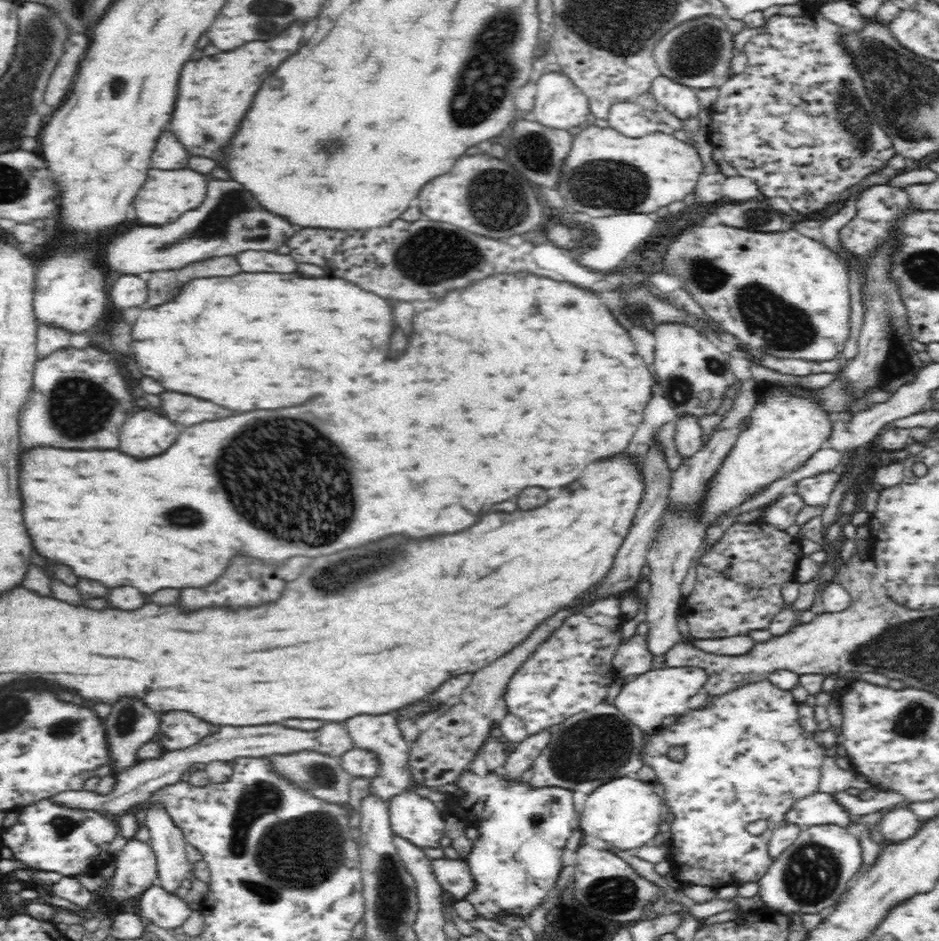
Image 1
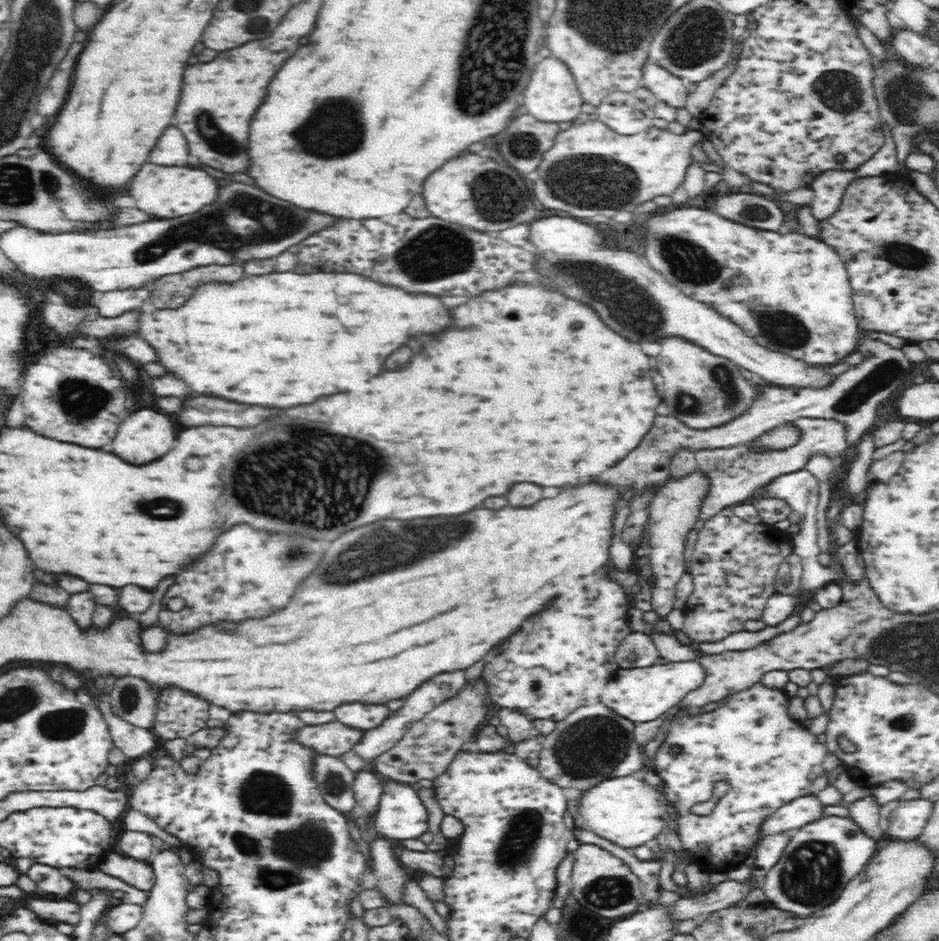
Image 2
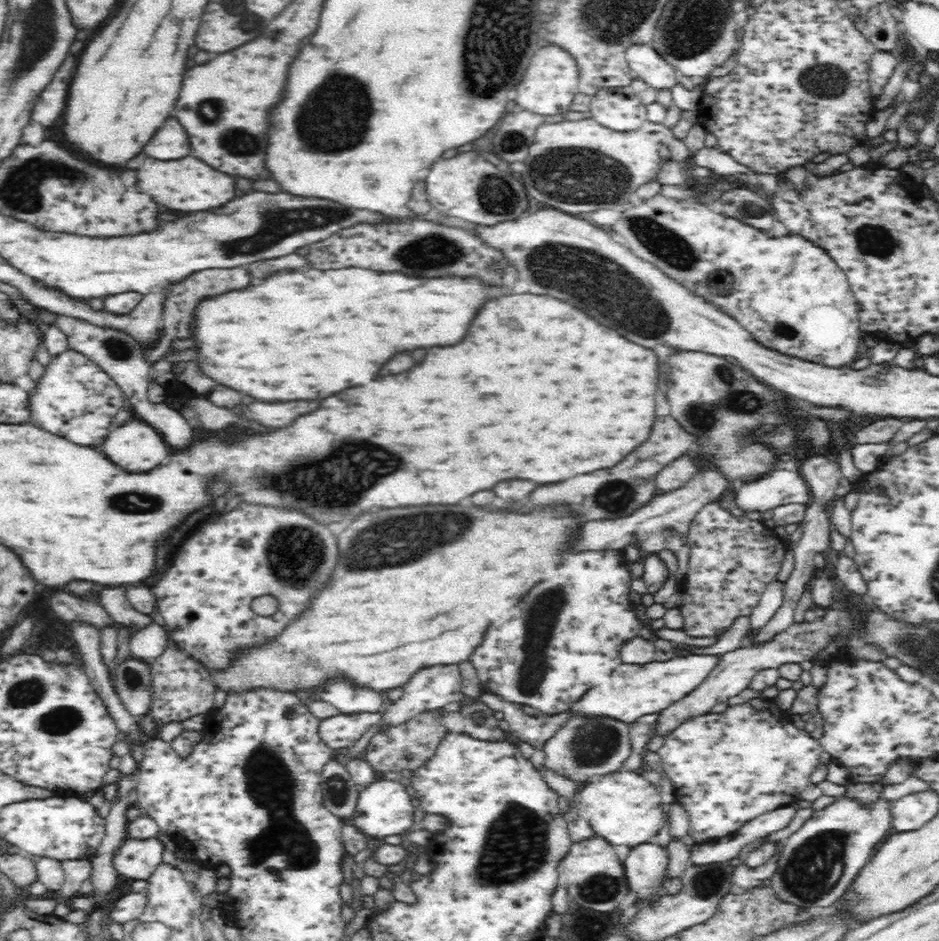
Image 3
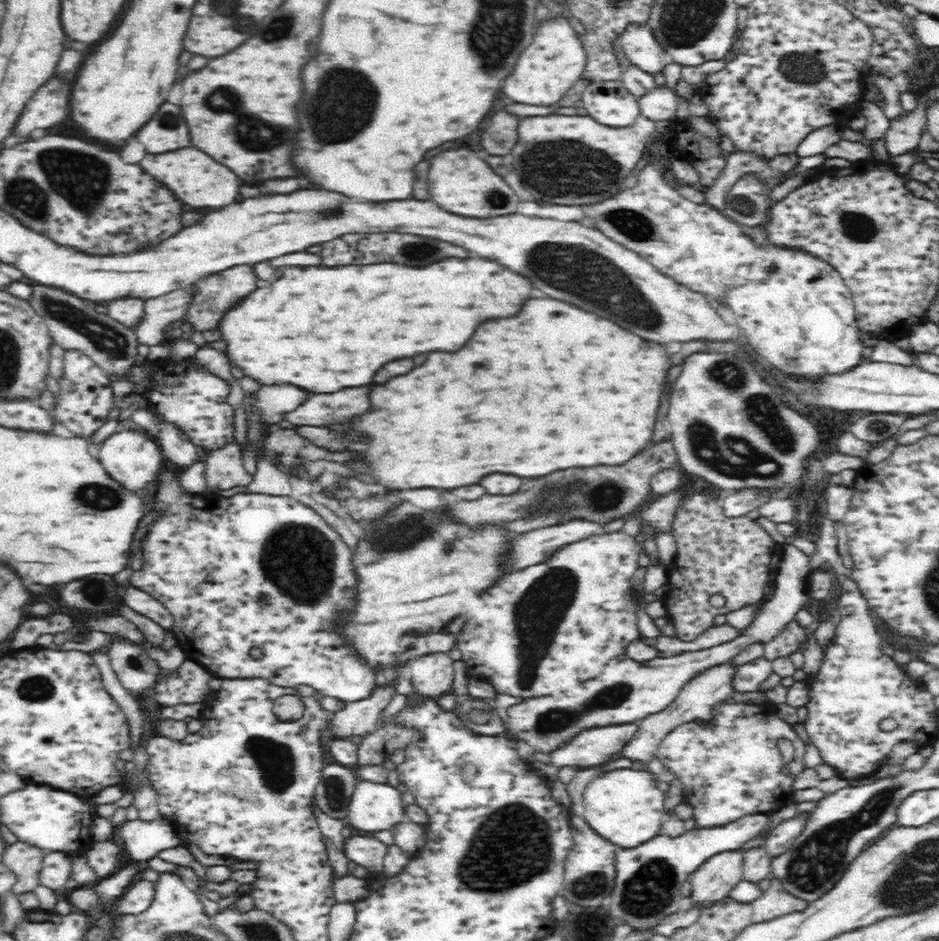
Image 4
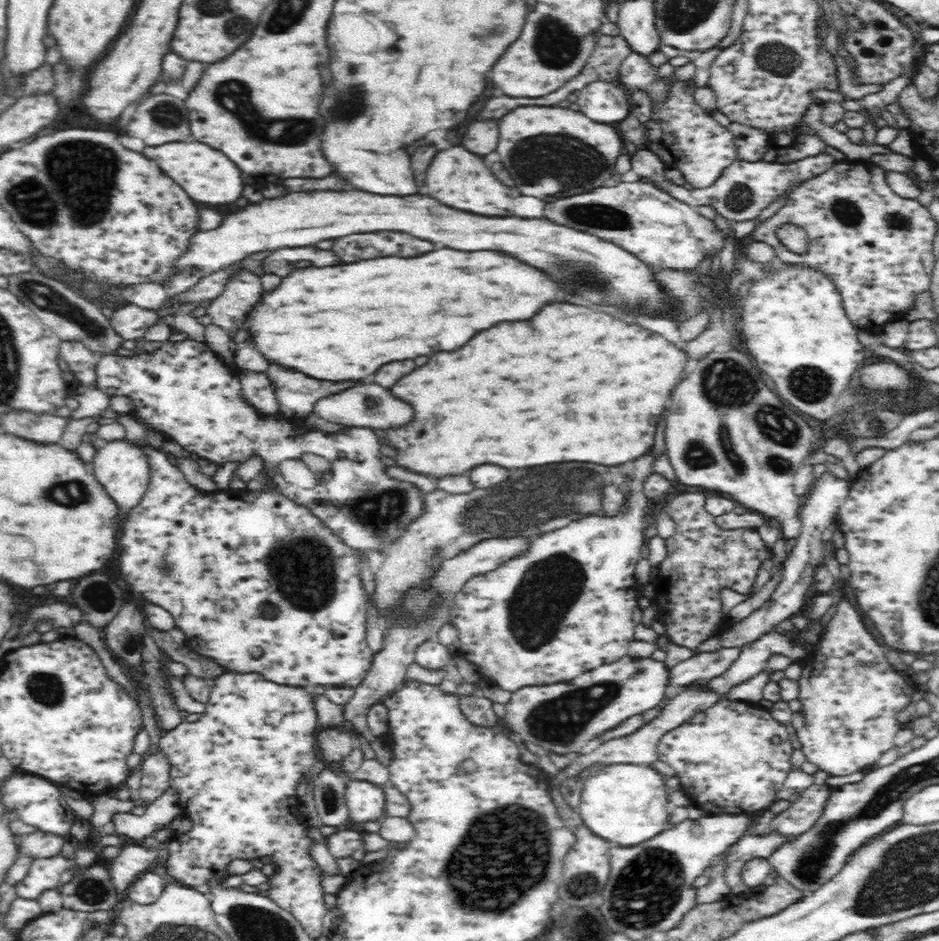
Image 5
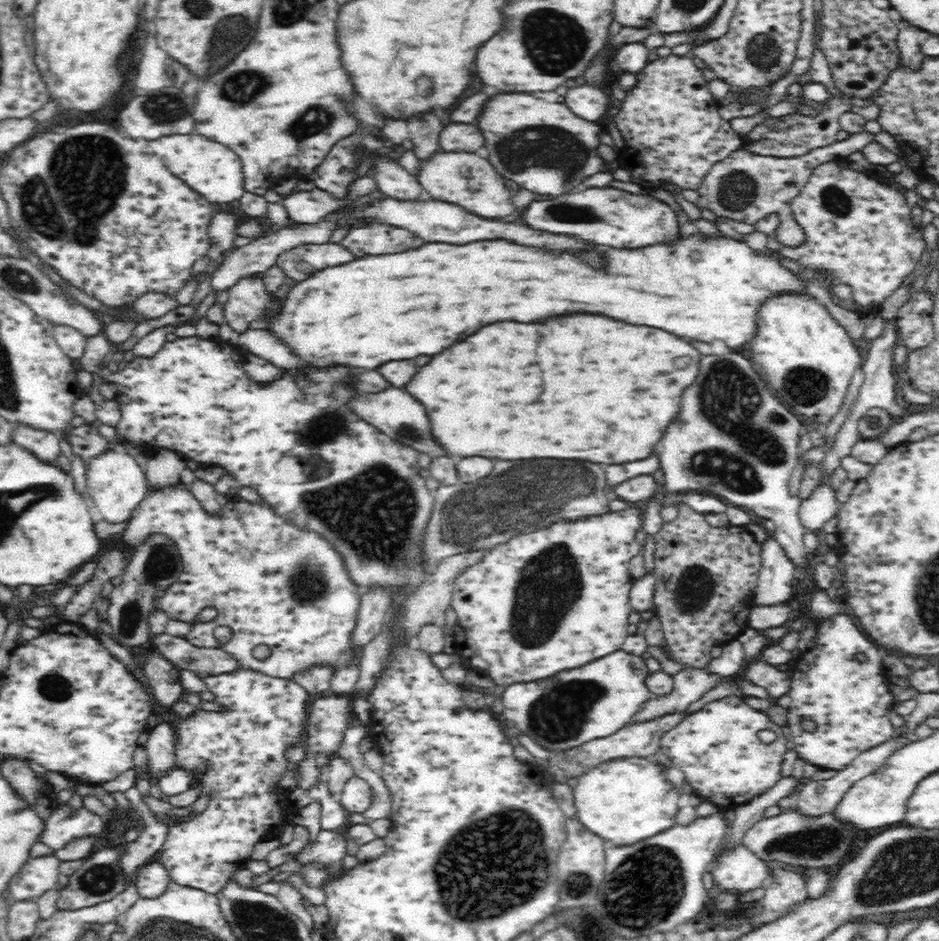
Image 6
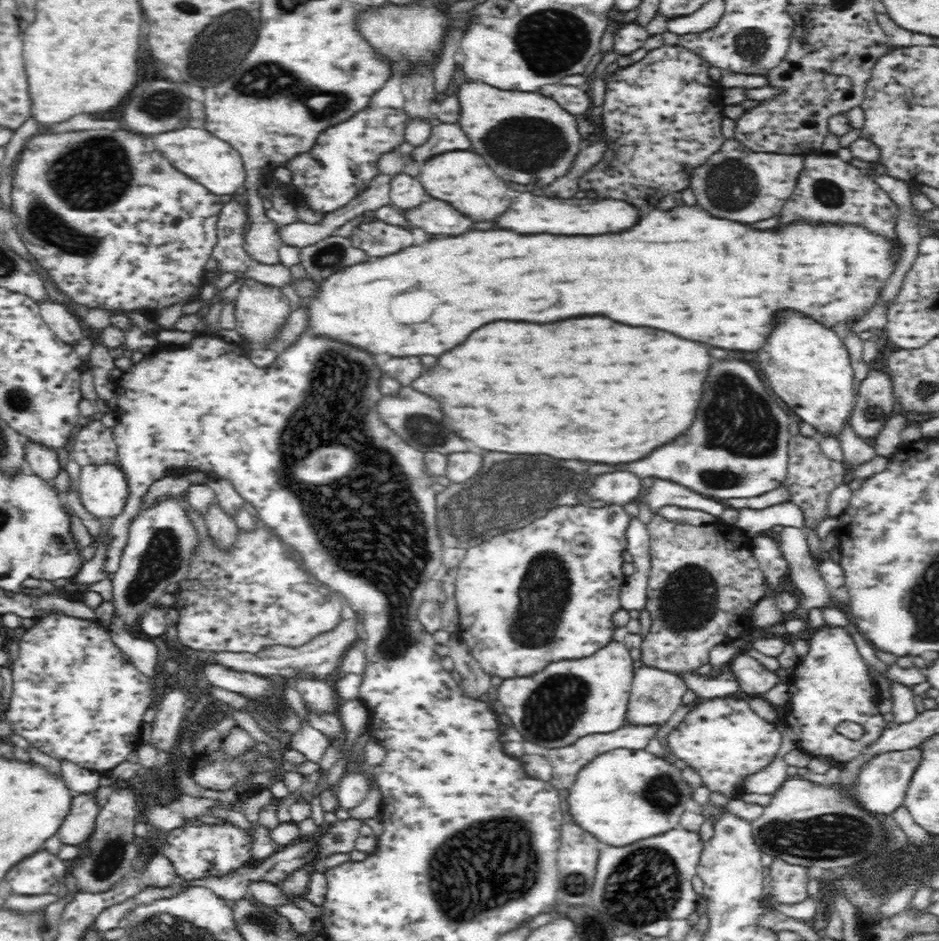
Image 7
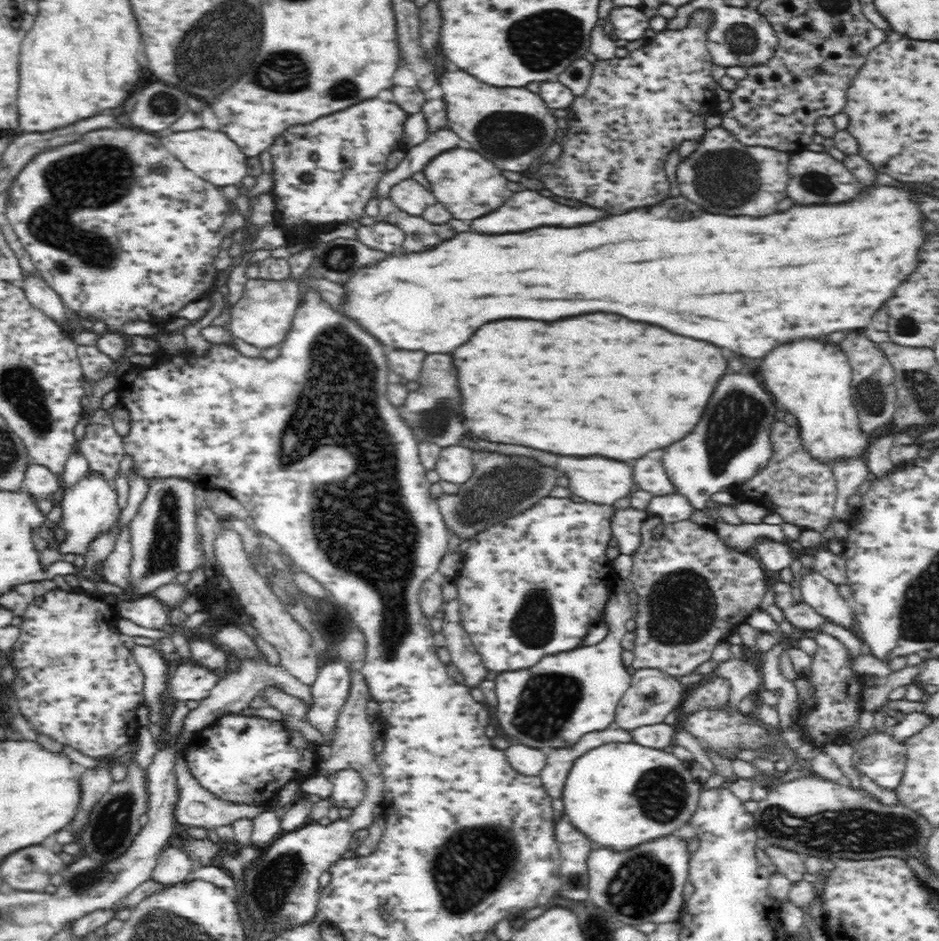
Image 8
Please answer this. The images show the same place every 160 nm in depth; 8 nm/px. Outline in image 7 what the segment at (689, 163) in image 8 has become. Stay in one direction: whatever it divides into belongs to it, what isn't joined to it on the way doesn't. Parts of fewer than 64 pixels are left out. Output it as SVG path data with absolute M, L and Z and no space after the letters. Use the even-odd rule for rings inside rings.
M727 139L723 147L712 158L699 166L692 172L690 187L698 200L698 206L708 210L716 218L726 218L732 222L742 222L742 224L752 224L760 220L768 220L772 216L779 214L779 210L784 208L788 198L795 191L796 184L799 183L801 173L804 170L804 160L808 155L784 155L750 151L738 139Z

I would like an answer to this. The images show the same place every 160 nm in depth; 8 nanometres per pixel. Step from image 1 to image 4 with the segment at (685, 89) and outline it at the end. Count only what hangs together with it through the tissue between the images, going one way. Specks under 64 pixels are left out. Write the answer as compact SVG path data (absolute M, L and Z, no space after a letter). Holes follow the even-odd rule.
M630 24L624 35L620 36L620 50L628 58L630 66L652 76L660 74L668 64L672 64L671 56L660 47L649 29L649 24Z

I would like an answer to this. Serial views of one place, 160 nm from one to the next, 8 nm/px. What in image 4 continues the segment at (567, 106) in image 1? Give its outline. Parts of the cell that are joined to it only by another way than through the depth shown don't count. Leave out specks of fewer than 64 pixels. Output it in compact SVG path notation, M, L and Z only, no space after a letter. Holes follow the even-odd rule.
M565 14L558 18L544 19L536 28L534 44L524 50L524 56L520 58L514 74L504 82L502 92L510 100L531 106L556 107L564 99L566 92L580 80L586 57L581 40L568 23L568 18Z

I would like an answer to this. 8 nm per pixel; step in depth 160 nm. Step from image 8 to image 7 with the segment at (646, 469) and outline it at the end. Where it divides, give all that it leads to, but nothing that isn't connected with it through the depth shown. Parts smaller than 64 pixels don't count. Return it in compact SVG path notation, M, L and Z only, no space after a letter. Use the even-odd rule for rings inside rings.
M656 479L656 482L644 491L640 502L646 504L654 516L659 515L660 508L668 505L687 508L688 510L700 510L718 518L726 508L714 498L704 496L685 486L662 479Z

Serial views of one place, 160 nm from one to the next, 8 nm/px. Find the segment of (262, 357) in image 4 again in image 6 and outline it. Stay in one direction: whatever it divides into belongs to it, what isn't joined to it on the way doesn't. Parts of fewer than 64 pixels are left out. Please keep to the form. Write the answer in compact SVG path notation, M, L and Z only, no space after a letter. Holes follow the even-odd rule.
M690 236L686 238L682 244L674 246L674 248L646 248L644 252L620 252L620 250L608 250L610 256L610 274L598 274L592 272L592 268L580 264L576 258L572 256L548 256L548 254L540 254L536 250L528 250L528 248L520 248L516 244L504 242L504 240L494 240L488 244L466 244L466 246L452 246L452 244L424 244L418 250L412 252L402 252L402 254L384 254L384 256L366 256L362 260L352 260L348 264L342 266L334 266L334 268L324 268L320 272L314 272L312 276L308 276L306 280L294 284L290 288L290 292L284 300L284 304L280 302L280 310L278 314L268 322L268 330L272 332L274 338L278 338L294 356L298 356L306 366L312 368L334 368L334 366L346 366L346 368L366 368L366 370L376 370L378 366L390 362L390 360L412 360L416 356L434 356L462 340L466 340L468 336L472 336L474 332L478 332L482 326L494 324L494 322L502 322L502 320L514 320L514 322L532 322L532 320L544 320L548 316L556 316L556 314L566 314L566 312L592 312L592 314L606 314L612 316L616 320L624 320L630 324L644 324L644 326L652 326L652 328L662 328L674 336L688 336L694 340L702 340L702 342L710 342L714 338L724 340L730 348L742 346L748 342L748 338L754 334L756 328L756 320L754 314L758 310L758 304L776 292L782 290L798 290L805 292L803 284L799 284L796 280L798 276L794 271L786 270L780 266L778 260L768 258L768 256L760 256L756 252L752 252L746 244L734 242L734 240L704 240L698 236Z

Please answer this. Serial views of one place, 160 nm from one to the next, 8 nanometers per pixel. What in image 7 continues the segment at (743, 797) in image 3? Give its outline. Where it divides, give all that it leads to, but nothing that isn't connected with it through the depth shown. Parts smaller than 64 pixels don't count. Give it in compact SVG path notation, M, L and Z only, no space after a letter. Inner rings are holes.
M738 697L713 698L698 704L680 724L667 732L665 739L668 750L678 760L684 760L686 766L702 778L702 784L710 792L728 800L745 793L748 776L771 769L782 744L782 734L778 732L776 722L758 716L751 709L750 702Z

